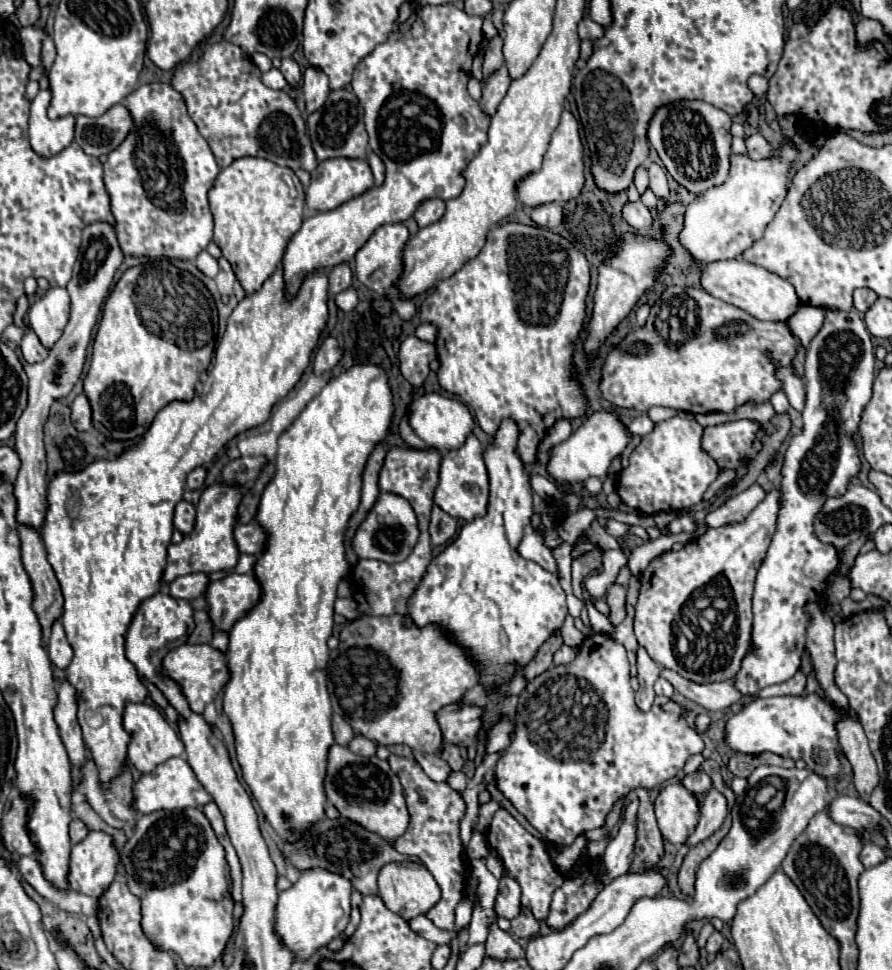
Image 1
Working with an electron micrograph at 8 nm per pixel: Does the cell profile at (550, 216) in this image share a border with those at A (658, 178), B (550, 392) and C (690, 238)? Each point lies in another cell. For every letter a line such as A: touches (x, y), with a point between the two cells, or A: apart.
A: apart
B: touches (543, 227)
C: apart

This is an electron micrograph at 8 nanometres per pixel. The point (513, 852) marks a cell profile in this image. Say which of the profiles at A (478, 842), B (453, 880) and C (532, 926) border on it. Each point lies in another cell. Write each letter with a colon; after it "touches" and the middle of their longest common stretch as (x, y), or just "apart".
A: touches (487, 841)
B: apart
C: touches (532, 914)

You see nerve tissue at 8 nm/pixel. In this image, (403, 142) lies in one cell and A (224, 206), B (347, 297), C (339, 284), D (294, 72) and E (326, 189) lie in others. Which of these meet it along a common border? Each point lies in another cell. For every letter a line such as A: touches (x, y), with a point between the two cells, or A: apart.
A: touches (289, 240)
B: apart
C: touches (336, 265)
D: apart
E: touches (343, 202)

